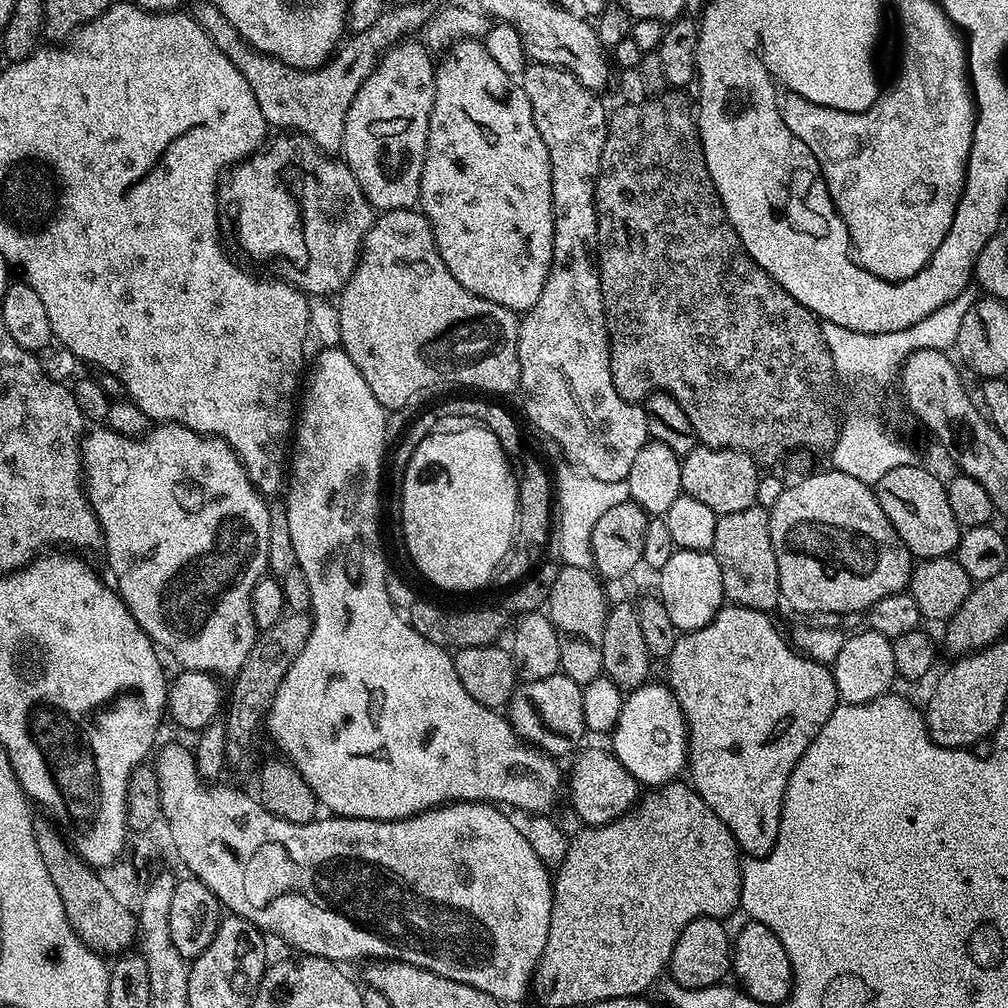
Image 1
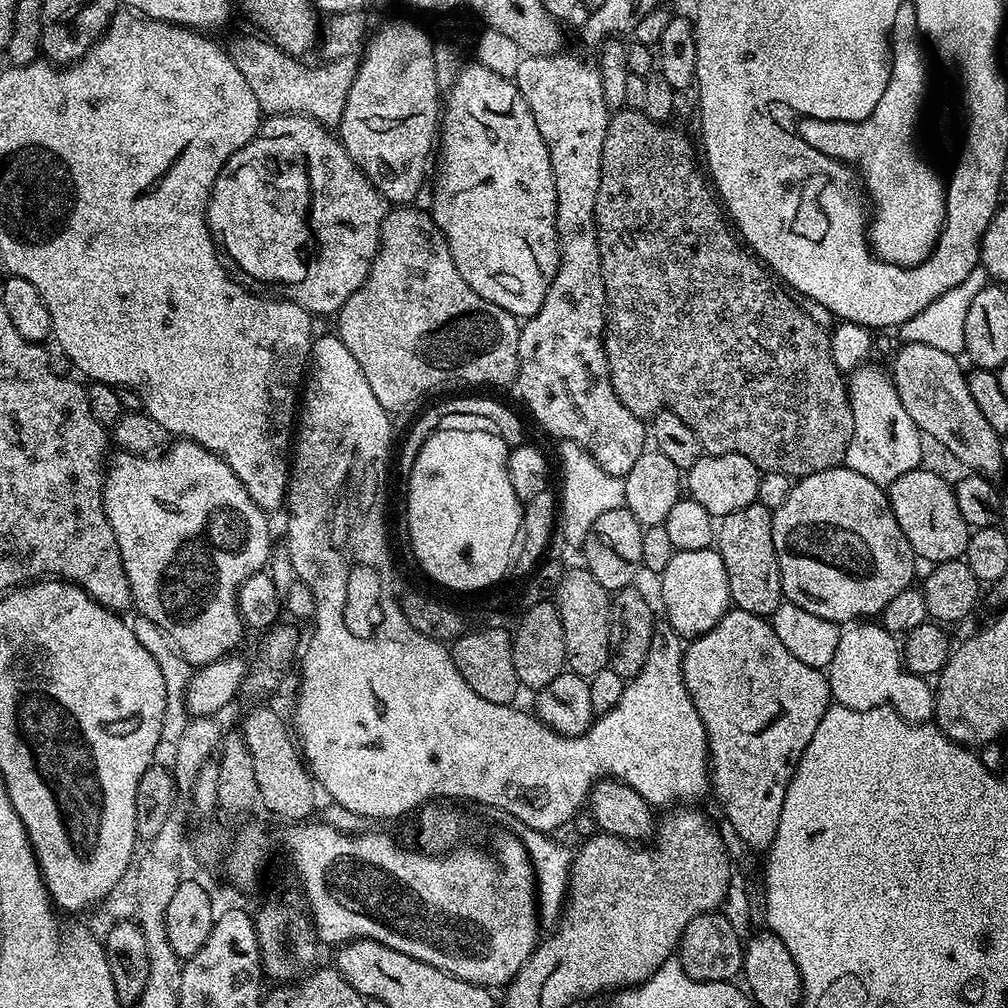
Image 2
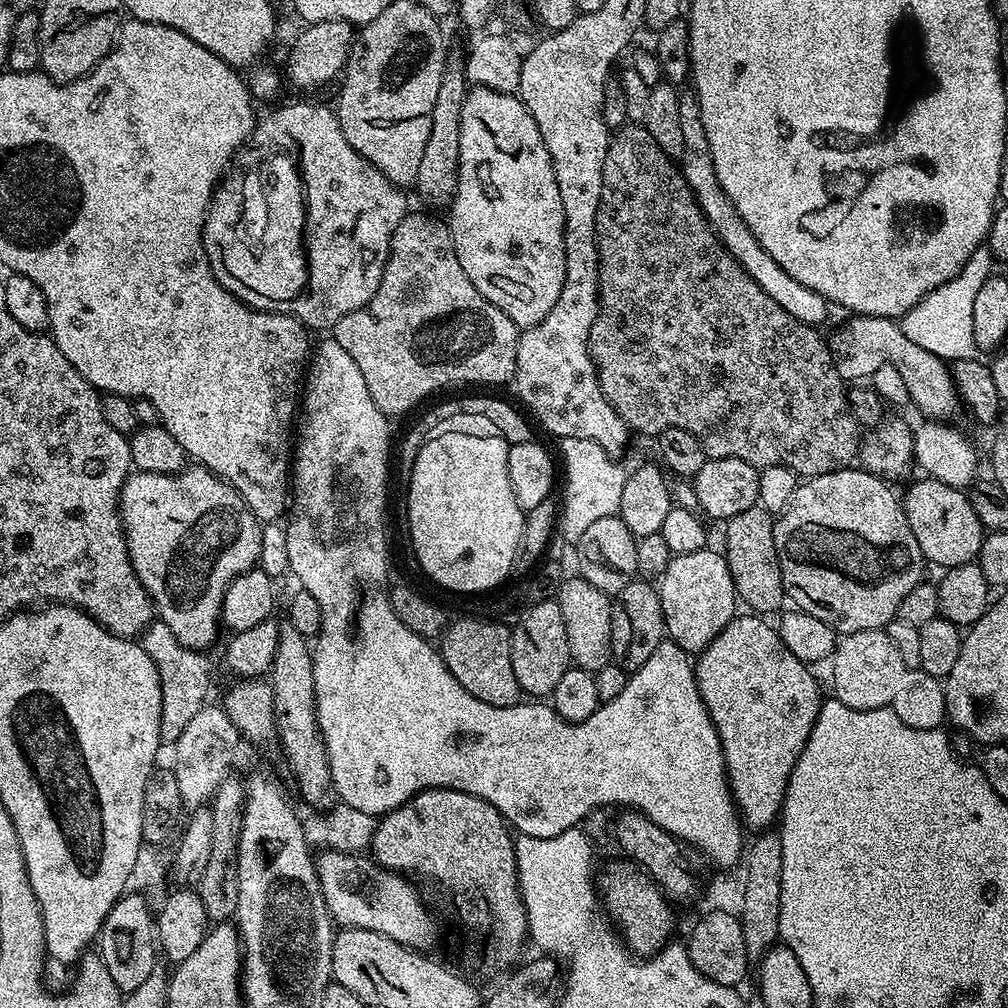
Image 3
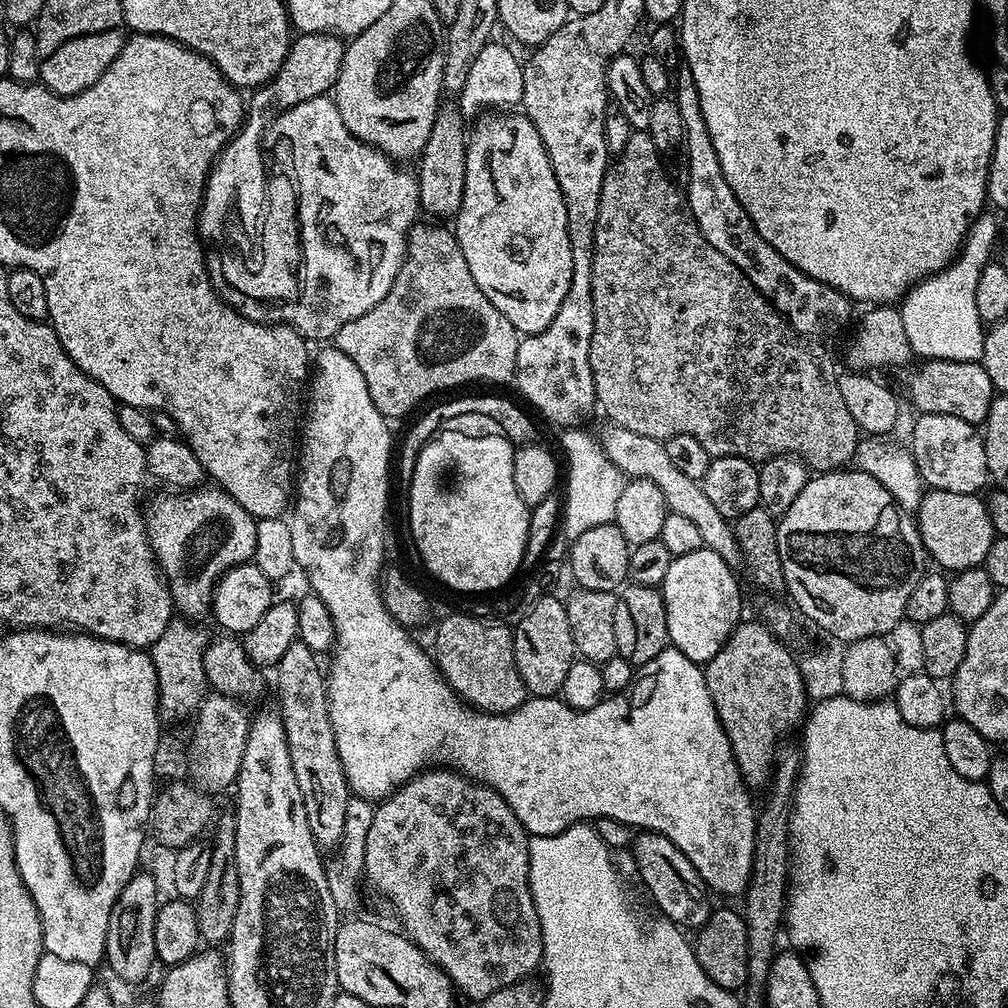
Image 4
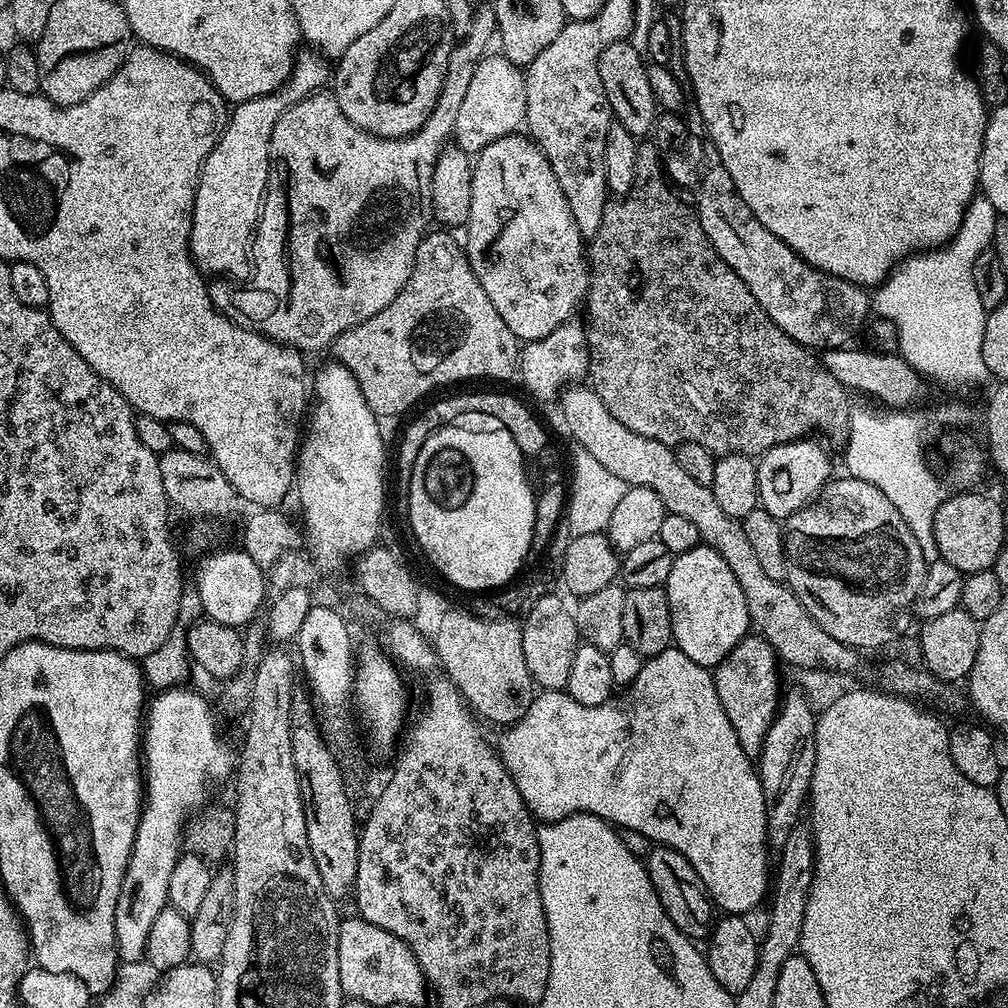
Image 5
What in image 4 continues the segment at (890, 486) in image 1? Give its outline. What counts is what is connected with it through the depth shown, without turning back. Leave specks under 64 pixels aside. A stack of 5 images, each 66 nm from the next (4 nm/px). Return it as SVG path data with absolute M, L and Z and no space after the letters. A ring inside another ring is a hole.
M940 489L925 491L914 519L931 563L933 560L936 563L933 565L948 574L981 567L986 554L990 554L990 546L998 539L988 513L988 505L979 495L947 493Z

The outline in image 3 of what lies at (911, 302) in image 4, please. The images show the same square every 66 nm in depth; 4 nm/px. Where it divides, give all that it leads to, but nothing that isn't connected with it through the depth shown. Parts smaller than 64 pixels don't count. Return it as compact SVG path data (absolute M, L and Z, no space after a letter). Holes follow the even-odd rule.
M982 246L970 254L966 266L950 282L938 286L918 306L914 306L902 317L904 334L911 342L918 343L931 354L952 360L970 360L977 355L974 342L974 298L982 290L982 282L993 275L994 257L987 247Z

